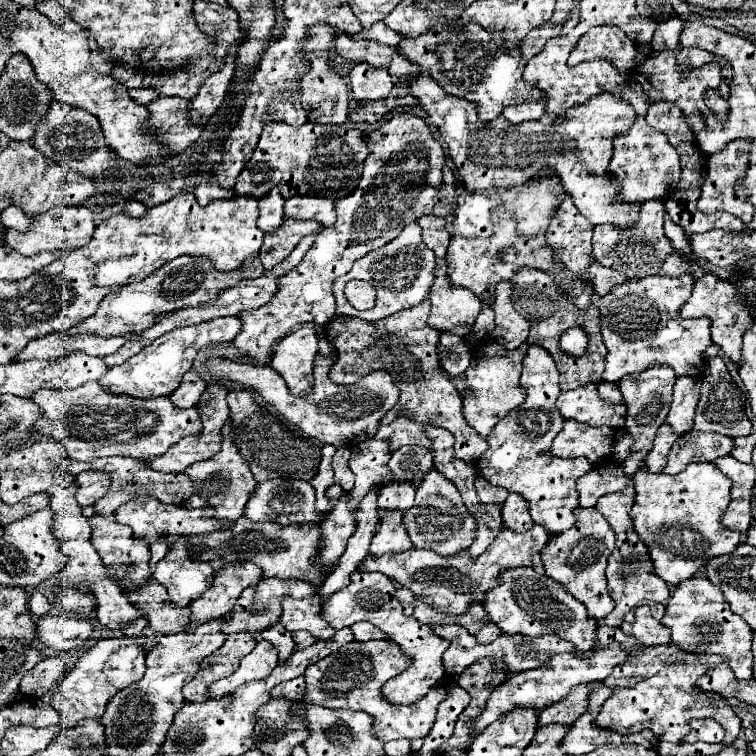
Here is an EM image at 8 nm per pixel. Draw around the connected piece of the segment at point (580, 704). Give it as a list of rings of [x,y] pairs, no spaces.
[[[587,686],[573,688],[563,702],[555,702],[555,706],[549,706],[539,714],[539,726],[547,724],[563,724],[573,726],[575,720],[587,712]]]

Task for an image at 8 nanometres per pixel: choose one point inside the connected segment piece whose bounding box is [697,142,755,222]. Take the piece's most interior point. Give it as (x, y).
(728, 167)

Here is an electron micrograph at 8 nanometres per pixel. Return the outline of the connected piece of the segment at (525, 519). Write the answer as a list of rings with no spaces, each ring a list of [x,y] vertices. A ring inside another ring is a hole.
[[[511,492],[505,504],[501,506],[501,514],[503,514],[503,524],[507,528],[523,532],[533,526],[533,520],[529,516],[529,502],[521,494]]]

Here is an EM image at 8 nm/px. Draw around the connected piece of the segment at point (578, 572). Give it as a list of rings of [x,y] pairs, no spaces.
[[[577,508],[575,510],[577,522],[571,530],[553,534],[551,540],[541,550],[541,560],[545,566],[545,574],[567,588],[579,602],[585,604],[589,618],[601,622],[613,610],[613,598],[609,596],[607,582],[605,582],[605,566],[607,558],[615,548],[615,534],[595,508]]]

